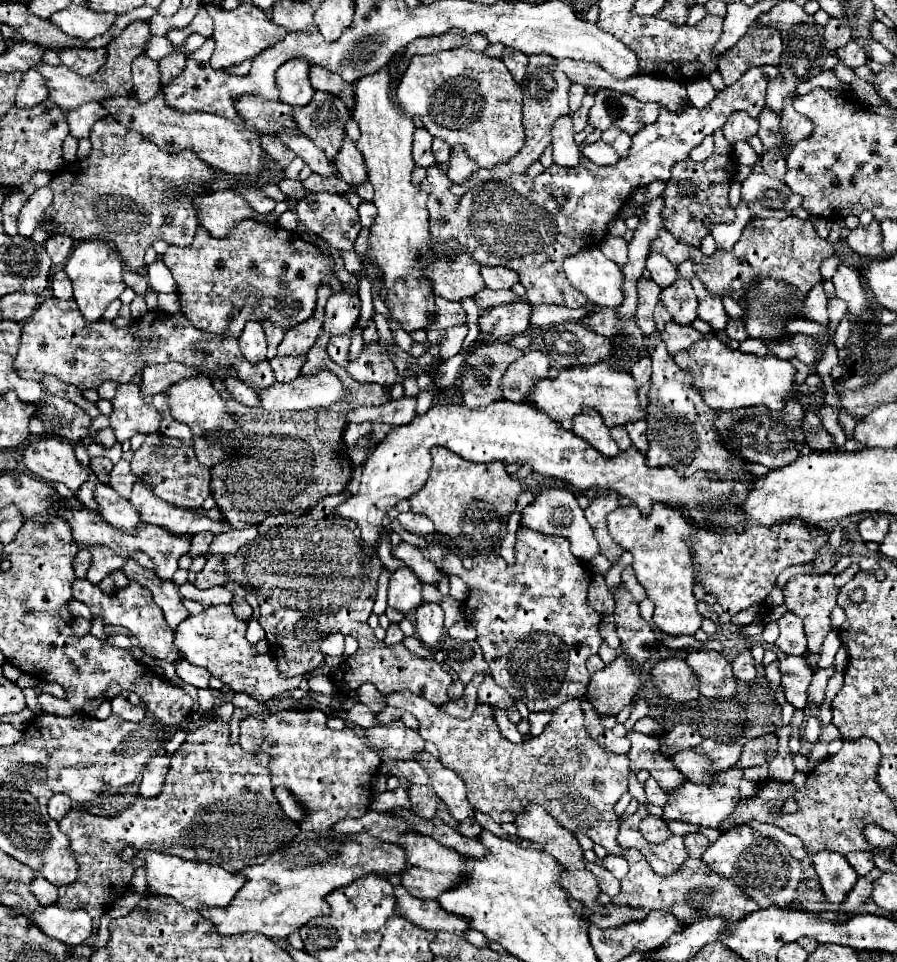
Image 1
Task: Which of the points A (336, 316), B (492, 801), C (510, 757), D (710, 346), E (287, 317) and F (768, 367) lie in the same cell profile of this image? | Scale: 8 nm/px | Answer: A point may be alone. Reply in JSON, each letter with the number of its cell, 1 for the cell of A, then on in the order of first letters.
{"A":1,"B":2,"C":2,"D":3,"E":4,"F":3}

